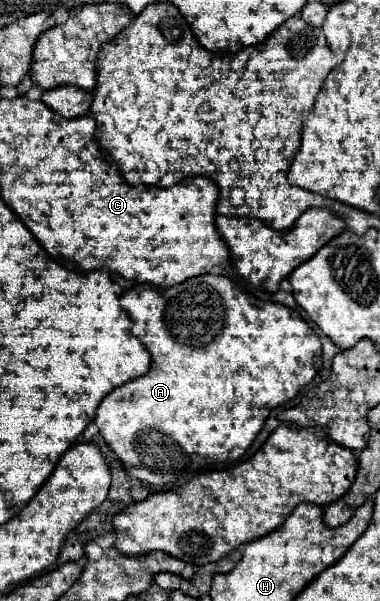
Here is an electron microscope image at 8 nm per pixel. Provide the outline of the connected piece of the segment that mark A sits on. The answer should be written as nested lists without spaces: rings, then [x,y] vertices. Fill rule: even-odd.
[[[207,273],[207,275],[191,277],[185,283],[175,285],[175,287],[149,287],[147,283],[135,285],[135,287],[123,291],[121,307],[127,311],[127,315],[131,319],[131,333],[151,353],[151,369],[147,375],[141,375],[133,381],[127,381],[121,387],[115,387],[109,395],[105,395],[103,403],[99,403],[99,407],[97,407],[95,425],[99,427],[99,433],[103,435],[107,445],[117,453],[117,457],[125,465],[125,471],[133,479],[139,479],[139,481],[149,483],[149,485],[173,485],[173,483],[177,485],[177,483],[187,481],[181,477],[193,473],[191,469],[203,469],[207,465],[229,465],[229,463],[241,459],[241,455],[251,447],[257,433],[261,431],[269,411],[277,405],[291,401],[305,385],[309,385],[313,381],[313,377],[317,375],[319,365],[321,365],[321,341],[297,311],[293,311],[281,303],[259,301],[225,275]]]

